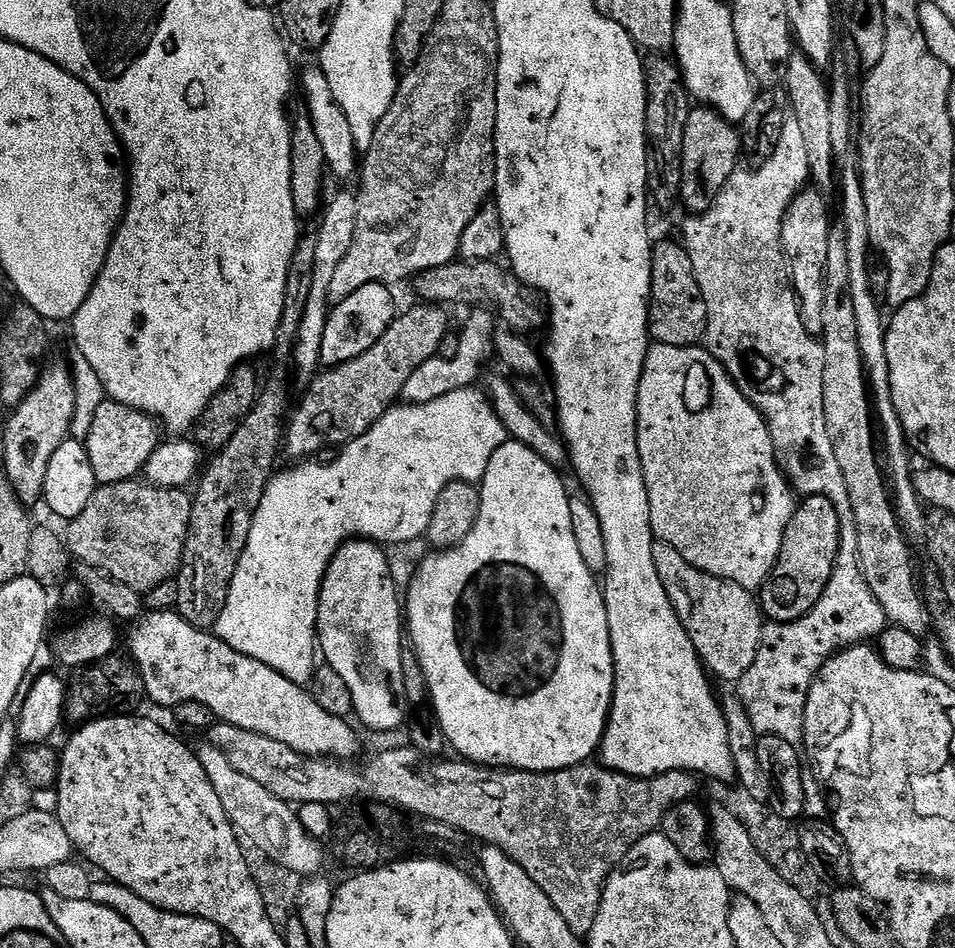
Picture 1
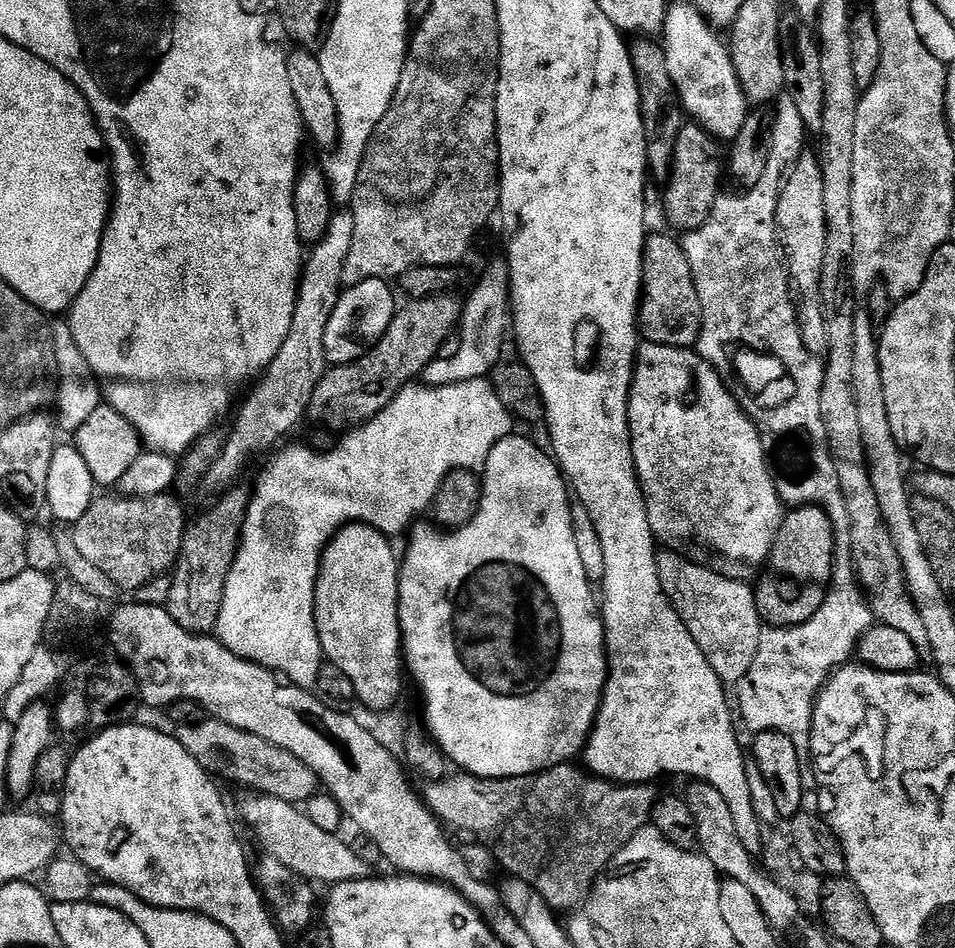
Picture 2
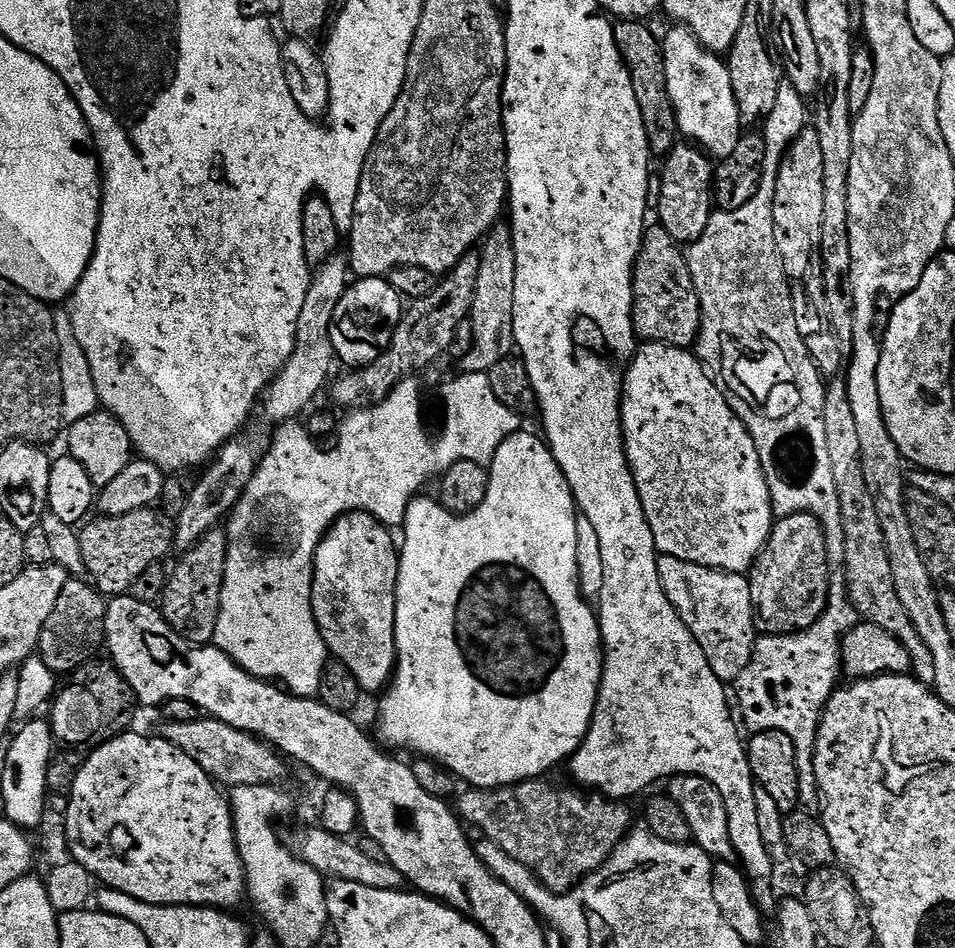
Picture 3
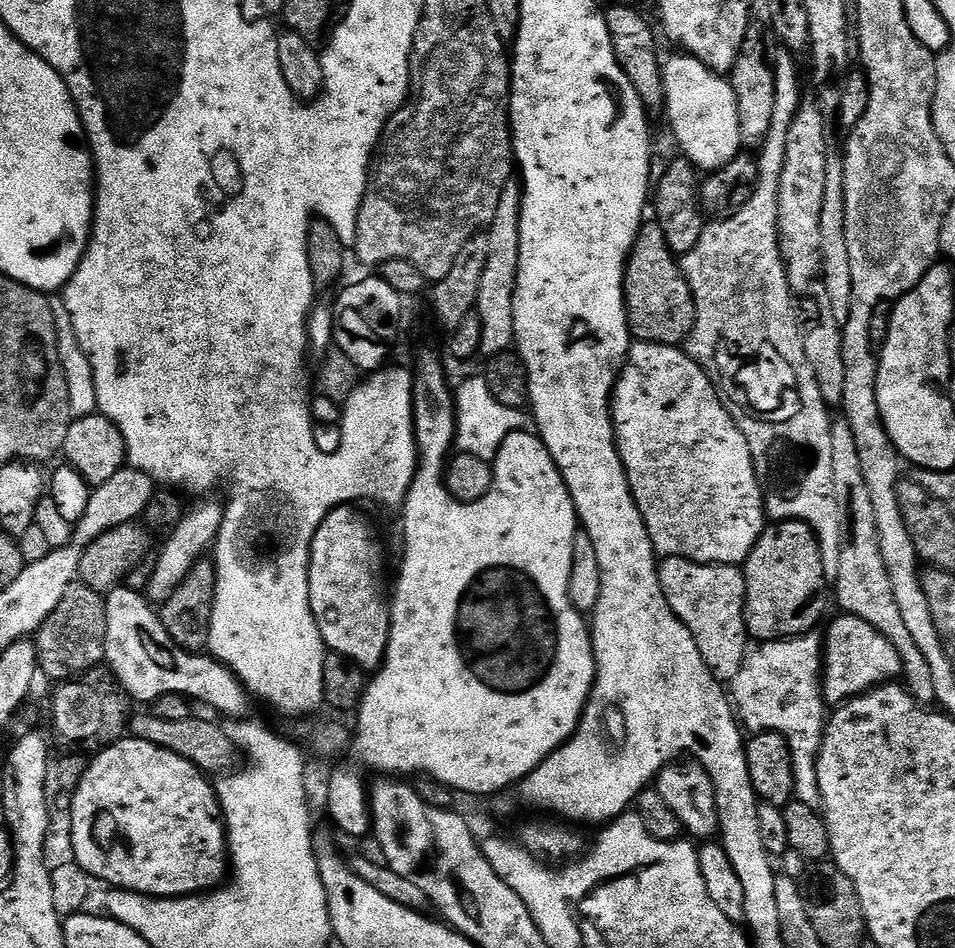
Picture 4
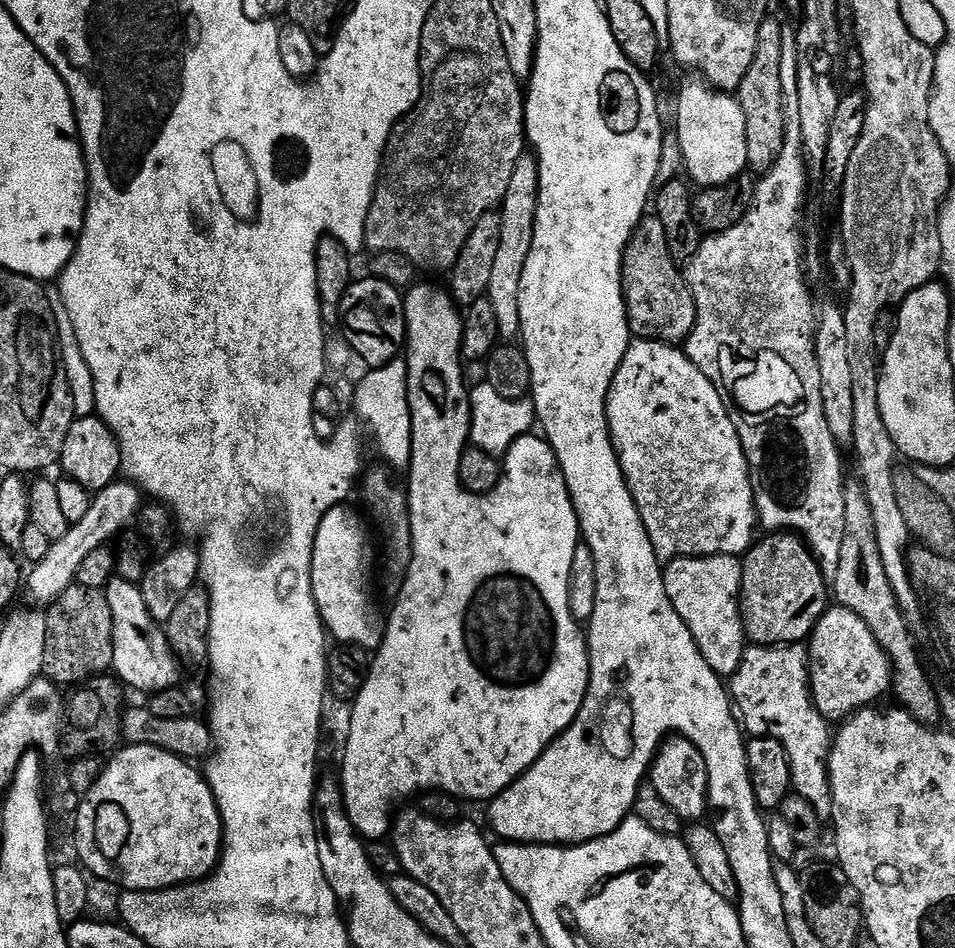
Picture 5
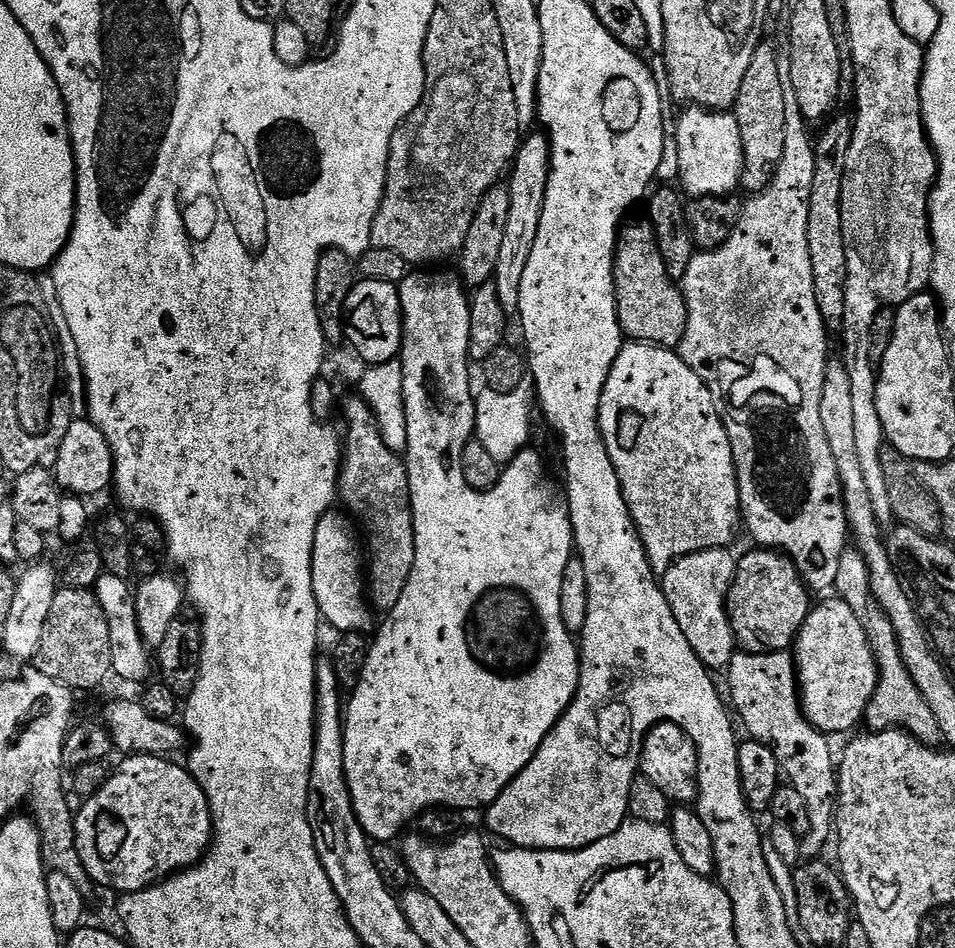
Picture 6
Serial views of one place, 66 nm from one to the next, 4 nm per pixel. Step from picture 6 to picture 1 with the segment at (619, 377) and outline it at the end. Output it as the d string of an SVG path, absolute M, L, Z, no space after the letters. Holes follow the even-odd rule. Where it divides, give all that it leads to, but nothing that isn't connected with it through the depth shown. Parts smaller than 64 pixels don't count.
M653 343L646 354L646 362L642 370L642 378L638 386L638 406L636 407L636 441L638 454L642 458L642 474L646 482L646 490L650 498L650 526L652 535L659 543L674 546L690 566L711 576L734 582L749 590L759 590L764 587L768 576L778 562L778 554L782 550L782 538L786 526L790 522L792 512L798 503L794 489L788 483L774 450L772 435L768 429L768 421L758 409L738 390L738 386L730 378L728 371L712 357L712 353L704 346L683 348L682 346L666 346Z

